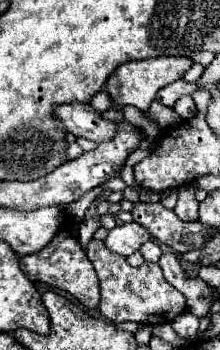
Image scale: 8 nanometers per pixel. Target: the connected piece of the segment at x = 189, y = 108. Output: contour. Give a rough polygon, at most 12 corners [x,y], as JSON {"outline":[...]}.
{"outline":[[191,95],[179,97],[173,109],[181,119],[195,115]]}

